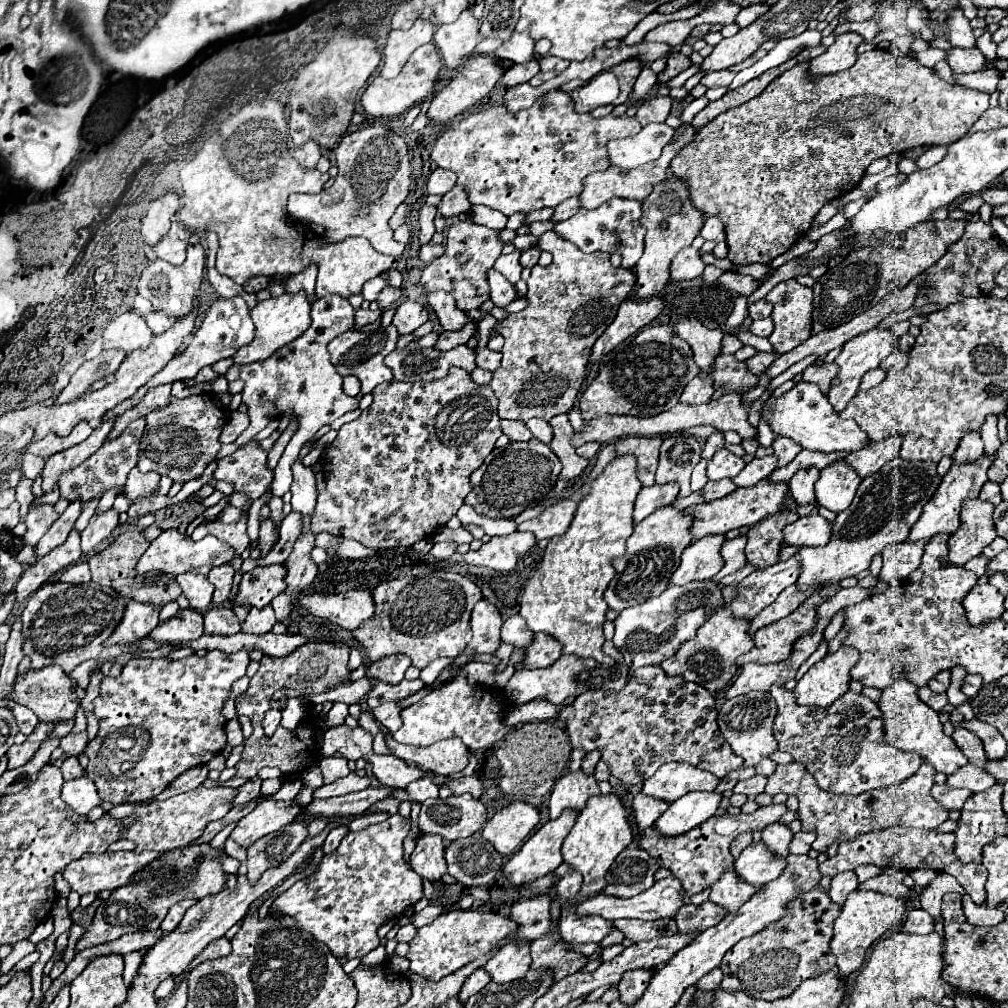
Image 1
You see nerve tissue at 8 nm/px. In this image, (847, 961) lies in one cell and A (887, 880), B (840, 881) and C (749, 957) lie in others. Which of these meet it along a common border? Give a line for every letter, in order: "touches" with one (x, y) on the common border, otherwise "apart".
A: touches (882, 892)
B: touches (847, 896)
C: touches (832, 937)

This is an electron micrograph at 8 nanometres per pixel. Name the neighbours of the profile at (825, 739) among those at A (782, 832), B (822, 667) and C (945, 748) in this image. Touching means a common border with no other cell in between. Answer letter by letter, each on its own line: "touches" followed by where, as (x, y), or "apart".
A: apart
B: touches (816, 705)
C: touches (891, 743)

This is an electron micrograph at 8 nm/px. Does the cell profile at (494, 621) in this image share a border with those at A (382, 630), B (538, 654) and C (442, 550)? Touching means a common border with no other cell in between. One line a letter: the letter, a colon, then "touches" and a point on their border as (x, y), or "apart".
A: touches (470, 625)
B: apart
C: apart

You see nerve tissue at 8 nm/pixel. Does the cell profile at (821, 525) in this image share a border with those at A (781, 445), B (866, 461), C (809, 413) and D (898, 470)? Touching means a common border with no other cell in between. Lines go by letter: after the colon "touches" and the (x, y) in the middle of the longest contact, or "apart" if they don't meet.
A: apart
B: apart
C: apart
D: touches (821, 545)

